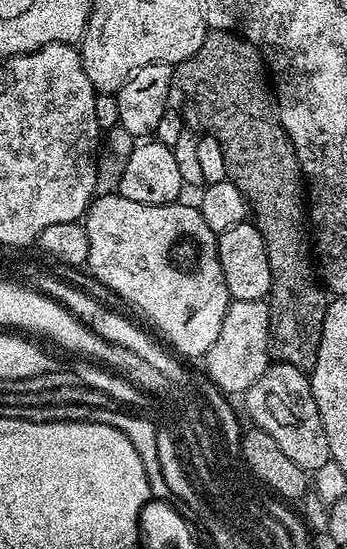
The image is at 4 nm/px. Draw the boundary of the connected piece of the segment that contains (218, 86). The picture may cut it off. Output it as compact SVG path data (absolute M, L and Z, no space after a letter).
M214 29L206 33L195 56L176 63L175 86L193 101L202 124L209 129L206 130L208 137L219 140L219 148L223 148L223 160L227 160L228 181L233 182L239 192L243 192L251 211L251 221L259 228L265 241L267 260L271 264L273 277L267 299L272 349L281 353L280 361L312 372L319 352L319 340L323 336L327 297L325 298L326 291L319 281L319 274L311 257L311 246L307 241L307 191L301 176L301 165L281 123L275 91L261 51L236 32Z

